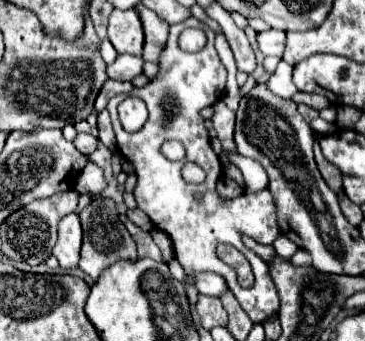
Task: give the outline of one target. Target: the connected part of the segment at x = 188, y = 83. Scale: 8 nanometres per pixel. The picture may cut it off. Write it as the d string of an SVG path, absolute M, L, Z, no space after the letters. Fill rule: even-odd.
M194 17L170 27L168 41L158 59L158 69L160 69L158 75L154 79L150 79L150 83L144 85L142 89L130 91L130 95L142 99L150 111L146 125L138 133L126 133L118 121L116 107L122 101L122 95L110 99L106 109L110 111L110 117L112 117L118 151L126 159L130 159L136 167L138 185L134 189L134 197L138 201L138 207L150 217L150 221L158 229L168 233L168 237L172 239L174 255L180 261L180 265L184 267L188 281L192 283L192 273L198 273L198 271L214 271L214 273L222 275L228 281L228 287L234 293L234 297L238 299L238 303L242 305L242 309L248 313L248 317L254 323L264 323L278 315L278 309L280 309L278 291L268 273L268 265L242 243L240 235L248 235L256 243L270 245L280 235L280 227L278 227L278 219L276 219L276 203L274 203L272 193L268 189L264 189L258 195L244 195L244 199L236 199L236 205L224 205L214 189L216 181L222 175L222 165L220 165L218 155L210 147L210 133L204 125L200 111L204 107L214 105L224 95L226 69L216 53L215 37L216 33L210 27L206 27L202 21L194 19ZM186 27L204 29L204 33L208 37L208 43L204 49L200 49L196 53L184 53L182 49L178 49L178 35ZM166 139L178 139L184 145L186 157L182 161L168 161L160 153L160 147ZM188 161L200 165L206 171L206 181L202 185L190 185L184 181L180 171L182 171L184 163L188 163ZM218 243L234 245L242 255L246 255L246 259L252 265L254 277L256 277L256 281L250 289L242 289L236 281L234 269L226 267L218 259L218 255L216 255Z

